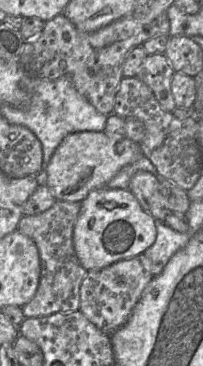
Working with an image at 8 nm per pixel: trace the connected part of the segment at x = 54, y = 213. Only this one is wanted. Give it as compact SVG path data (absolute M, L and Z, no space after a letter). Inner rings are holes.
M56 201L48 210L23 216L19 221L19 231L35 242L40 256L38 289L34 297L21 307L25 317L80 310L81 284L88 272L79 262L73 243L73 231L80 206L81 202Z

